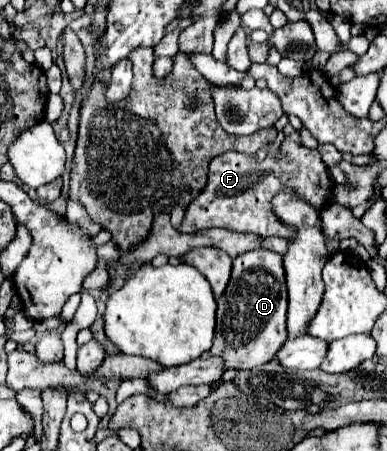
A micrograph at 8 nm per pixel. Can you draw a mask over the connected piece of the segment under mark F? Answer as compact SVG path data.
M285 139L281 151L283 153L279 157L267 157L261 163L243 153L223 153L213 157L209 163L207 185L185 209L185 219L179 225L179 233L197 233L201 229L221 227L237 233L255 233L261 237L289 237L291 227L283 225L275 213L271 213L271 197L275 197L279 189L291 187L321 211L323 205L327 205L333 185L317 149L307 149L291 139Z

